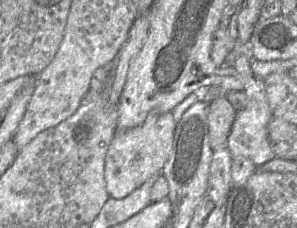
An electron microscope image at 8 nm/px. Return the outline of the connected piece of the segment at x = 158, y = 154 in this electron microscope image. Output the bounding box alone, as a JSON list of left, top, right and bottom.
[105,111,177,199]

